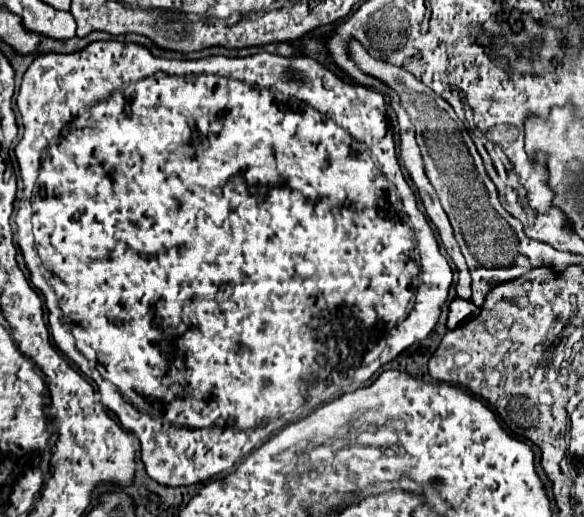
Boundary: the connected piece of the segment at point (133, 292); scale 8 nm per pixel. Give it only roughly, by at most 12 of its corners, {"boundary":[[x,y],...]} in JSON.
{"boundary":[[42,54],[16,238],[158,484],[436,326],[388,104]]}

